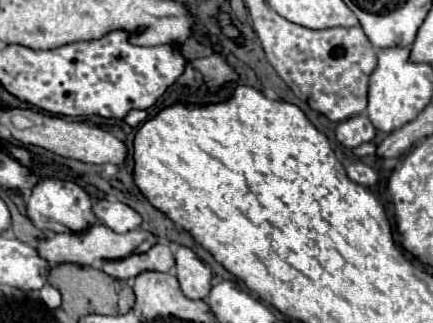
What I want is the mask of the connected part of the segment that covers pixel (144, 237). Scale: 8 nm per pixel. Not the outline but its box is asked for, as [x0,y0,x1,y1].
[37,224,157,266]

